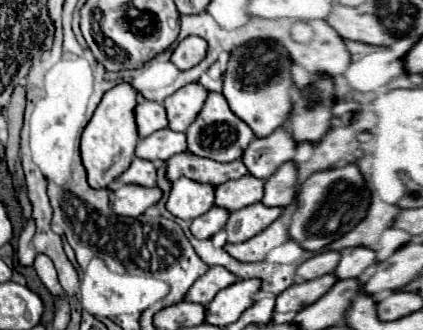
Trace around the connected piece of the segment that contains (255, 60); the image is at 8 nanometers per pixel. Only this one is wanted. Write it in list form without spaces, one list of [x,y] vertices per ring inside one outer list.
[[[256,39],[240,45],[232,53],[232,59],[228,61],[222,95],[230,103],[232,113],[240,117],[244,123],[248,123],[256,137],[266,137],[274,133],[290,117],[292,111],[290,93],[294,85],[290,75],[290,65],[292,59],[288,51],[278,41],[270,39]]]

